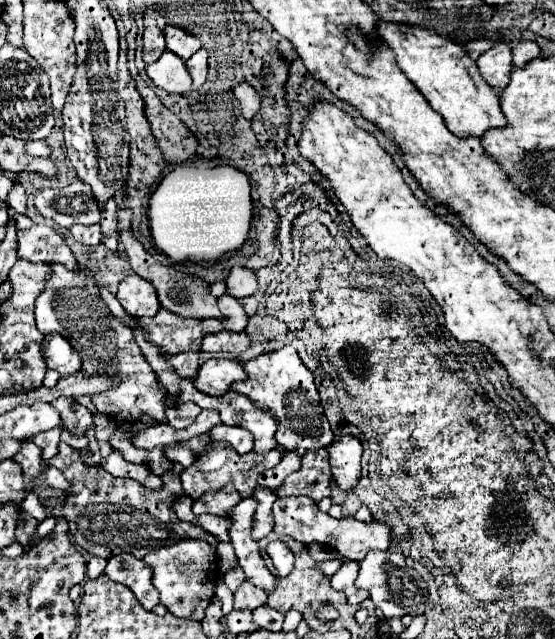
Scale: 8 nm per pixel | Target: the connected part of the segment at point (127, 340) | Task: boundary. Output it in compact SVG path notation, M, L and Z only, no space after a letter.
M52 264L52 280L46 284L46 290L36 298L36 326L42 334L62 334L72 348L82 356L82 372L104 374L116 382L110 390L94 394L92 402L100 414L112 418L114 422L136 422L144 416L150 416L158 424L166 424L166 392L160 386L154 370L144 360L132 330L122 326L110 312L104 300L100 298L98 284L84 272L74 274L60 264Z

